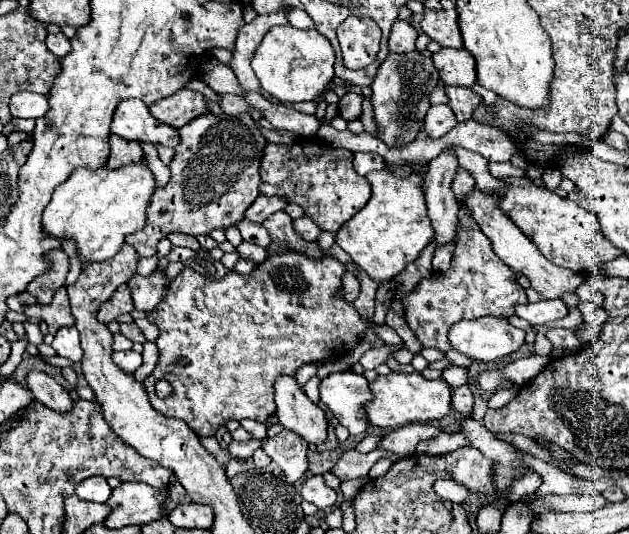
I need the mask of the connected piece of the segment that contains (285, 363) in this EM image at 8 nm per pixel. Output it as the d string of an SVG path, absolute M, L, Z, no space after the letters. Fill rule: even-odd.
M297 252L273 254L251 274L237 274L231 270L217 282L207 280L191 266L183 268L181 274L171 280L167 298L147 316L161 330L155 340L159 348L159 364L143 382L153 408L167 418L183 420L197 436L215 436L219 426L229 420L251 418L265 422L271 414L275 414L273 384L277 376L295 376L303 364L339 360L363 338L367 320L351 302L337 296L343 286L343 274L345 264L331 256L309 258L307 254ZM179 358L185 358L187 364L179 366ZM153 380L167 380L173 392L167 398L159 398L153 390Z

